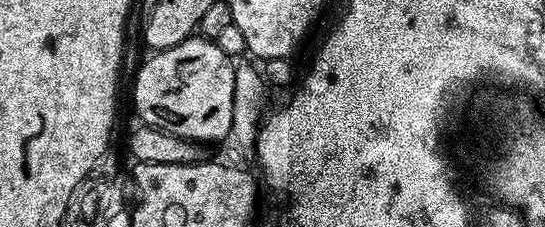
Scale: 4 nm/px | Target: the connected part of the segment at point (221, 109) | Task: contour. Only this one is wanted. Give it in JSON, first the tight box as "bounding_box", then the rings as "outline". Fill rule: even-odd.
{"bounding_box":[132,36,238,144],"outline":[[[193,36],[174,44],[174,48],[155,51],[140,66],[136,74],[136,83],[132,86],[132,102],[136,105],[136,114],[145,126],[170,132],[174,136],[189,138],[192,142],[209,144],[227,139],[232,132],[232,113],[234,112],[234,84],[238,74],[232,67],[233,59],[210,38]]]}

